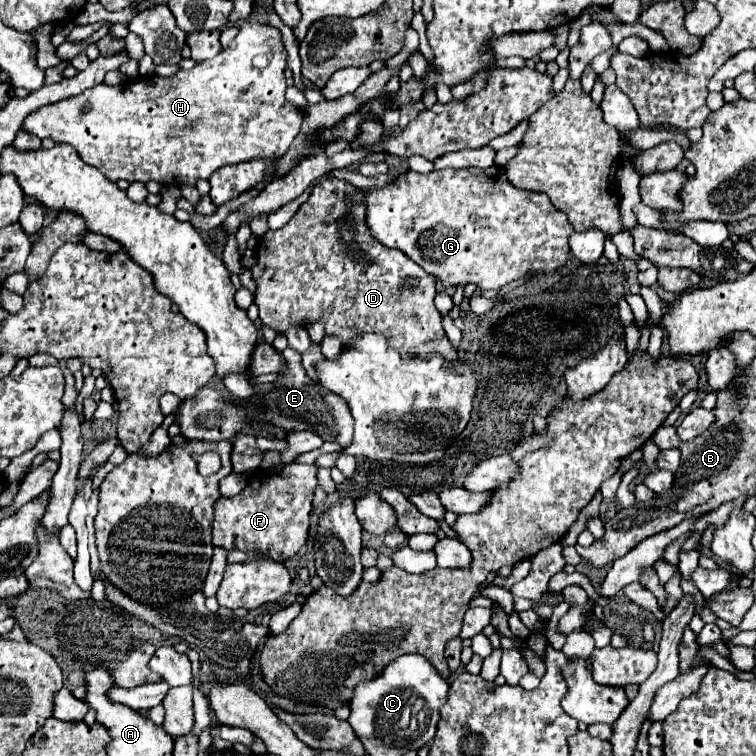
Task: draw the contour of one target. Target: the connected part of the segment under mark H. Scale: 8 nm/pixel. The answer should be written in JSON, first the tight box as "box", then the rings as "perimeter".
{"box":[22,21,302,185],"perimeter":[[[246,21],[240,25],[240,33],[226,51],[196,63],[190,71],[180,69],[174,77],[152,75],[114,87],[100,83],[80,97],[62,99],[32,111],[24,119],[22,129],[40,139],[48,137],[54,143],[72,145],[84,163],[96,167],[114,183],[120,179],[128,183],[146,183],[152,179],[164,185],[196,185],[198,179],[208,179],[224,165],[252,159],[278,159],[288,151],[292,139],[300,133],[302,109],[284,99],[284,69],[286,51],[280,31],[270,25]]]}

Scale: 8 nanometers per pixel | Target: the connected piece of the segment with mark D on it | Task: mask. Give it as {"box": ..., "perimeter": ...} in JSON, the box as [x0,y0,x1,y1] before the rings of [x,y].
{"box":[252,179,458,361],"perimeter":[[[322,179],[314,187],[310,199],[282,229],[268,231],[260,239],[256,249],[256,265],[252,267],[252,277],[258,287],[254,303],[260,309],[260,321],[278,333],[290,325],[302,327],[302,323],[320,321],[326,327],[326,335],[336,335],[342,343],[348,343],[348,339],[354,339],[360,331],[374,331],[382,333],[388,339],[388,345],[400,351],[400,355],[416,355],[422,359],[440,355],[446,361],[454,361],[458,353],[442,329],[440,311],[434,307],[434,275],[412,263],[412,259],[408,259],[402,251],[376,243],[364,223],[364,207],[348,205],[344,201],[348,191],[358,189],[340,179]]]}

